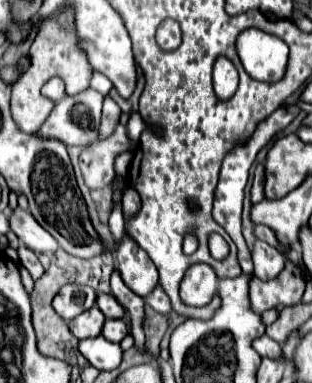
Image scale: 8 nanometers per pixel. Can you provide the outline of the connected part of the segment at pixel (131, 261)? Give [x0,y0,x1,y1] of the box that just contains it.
[115,237,159,297]

